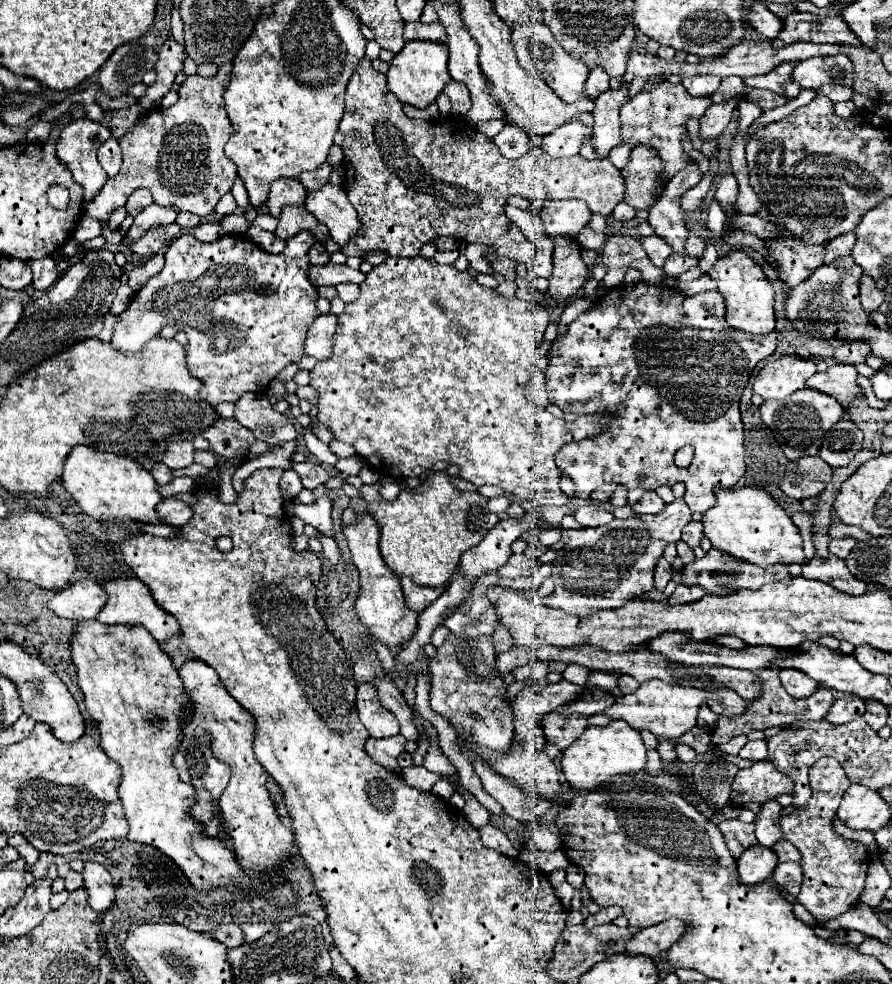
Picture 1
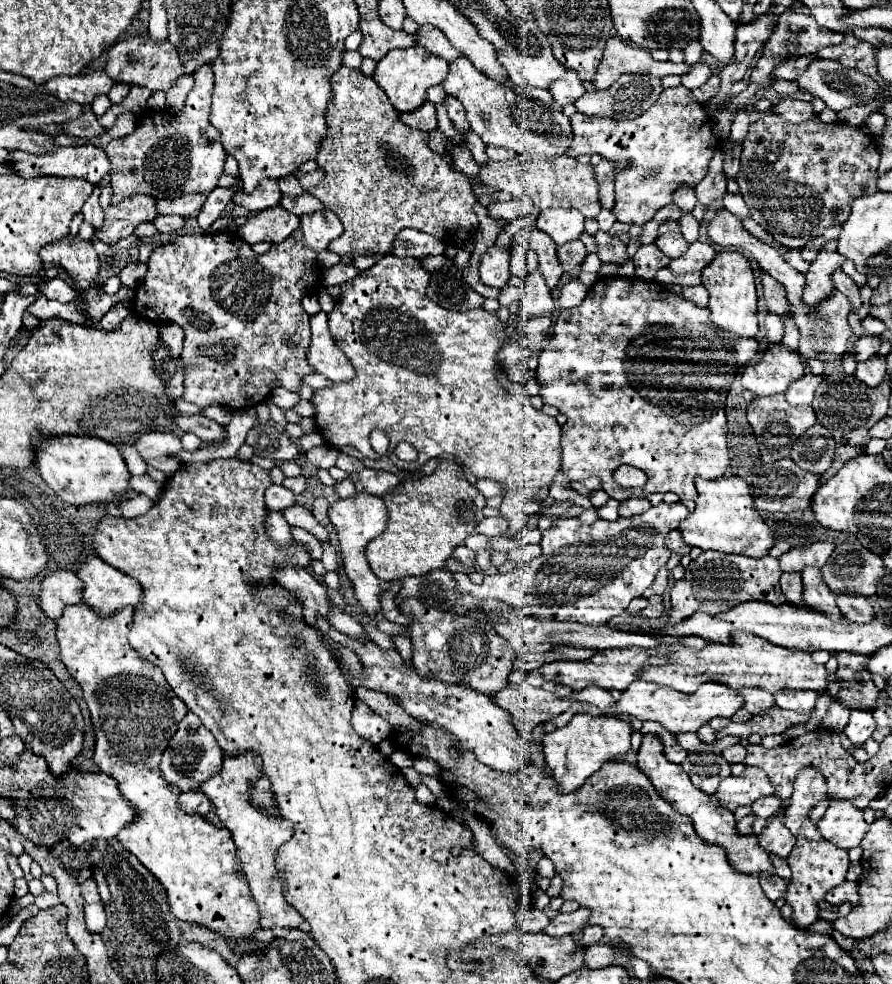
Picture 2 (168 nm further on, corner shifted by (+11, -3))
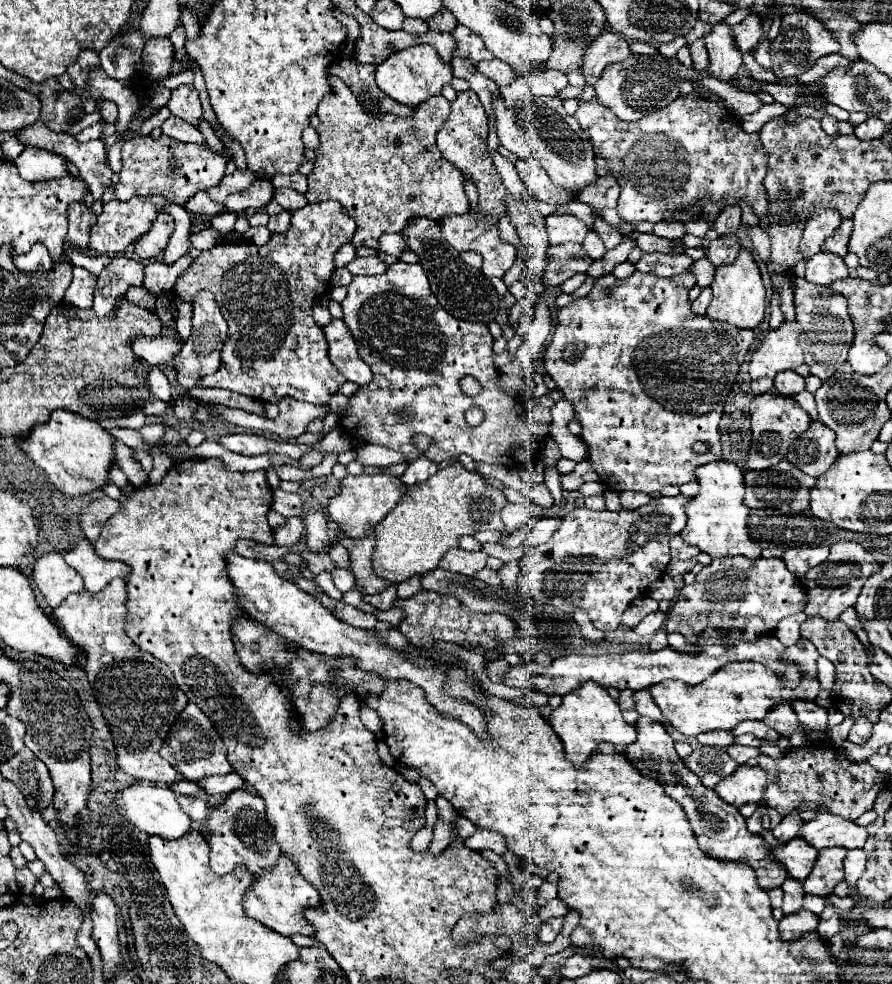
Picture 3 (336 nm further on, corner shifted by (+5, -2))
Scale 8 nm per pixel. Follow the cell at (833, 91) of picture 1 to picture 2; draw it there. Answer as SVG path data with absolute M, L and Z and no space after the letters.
M772 79L772 85L780 95L798 95L800 93L800 87L796 85L796 81L778 81L778 79L774 81Z

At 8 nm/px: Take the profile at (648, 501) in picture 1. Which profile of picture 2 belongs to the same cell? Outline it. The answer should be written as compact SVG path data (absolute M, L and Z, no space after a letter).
M632 497L632 499L626 499L626 501L620 503L620 515L622 517L634 517L634 515L644 513L648 507L650 507L650 501L648 499Z

